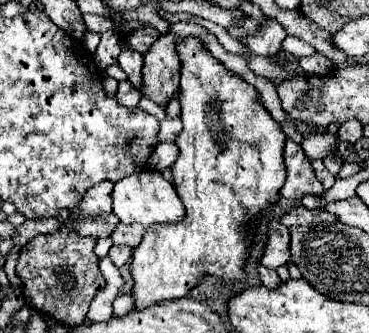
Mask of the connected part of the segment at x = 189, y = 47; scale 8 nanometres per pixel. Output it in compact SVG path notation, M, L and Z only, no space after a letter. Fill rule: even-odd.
M197 36L179 38L175 50L181 58L181 86L179 86L179 104L183 130L177 136L175 144L179 156L173 162L173 184L181 192L183 206L187 210L185 218L175 224L157 224L149 226L143 234L141 244L133 250L131 274L135 280L133 296L135 306L151 306L161 300L183 298L201 276L217 274L231 280L243 280L243 262L247 260L249 238L243 230L243 224L249 220L245 210L255 210L255 216L263 214L269 204L277 200L277 194L285 182L285 164L283 148L285 134L279 122L267 112L259 102L257 90L247 84L241 76L229 72L205 46L205 40Z

